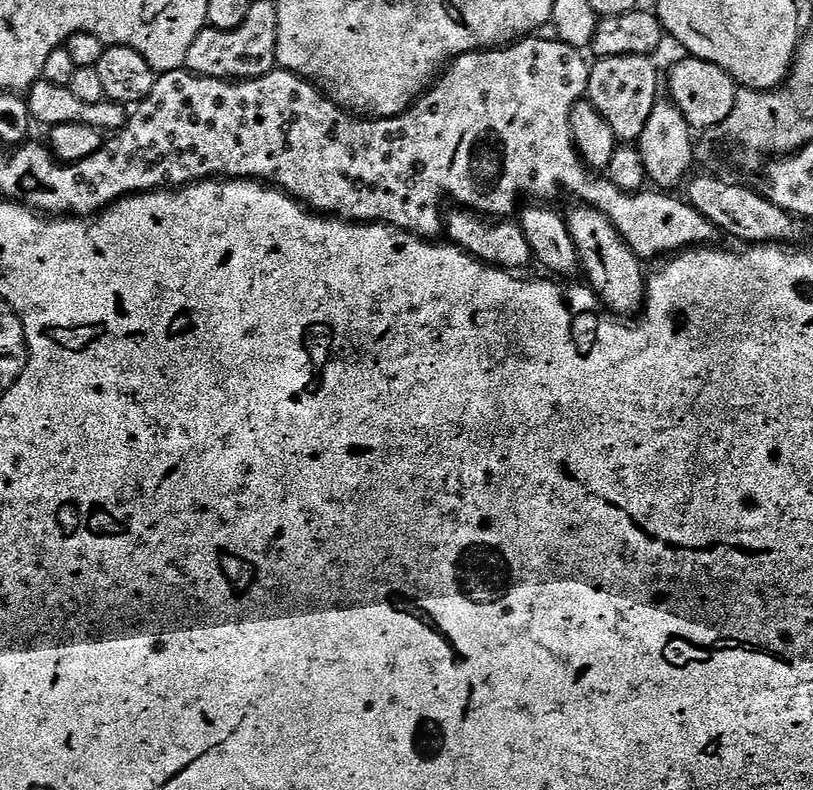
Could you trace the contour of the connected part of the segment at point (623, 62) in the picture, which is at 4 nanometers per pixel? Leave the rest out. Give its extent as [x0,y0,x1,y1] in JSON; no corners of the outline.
[587,56,658,142]

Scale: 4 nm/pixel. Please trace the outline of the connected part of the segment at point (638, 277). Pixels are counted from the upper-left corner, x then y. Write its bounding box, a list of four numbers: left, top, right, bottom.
[566,208,646,317]

